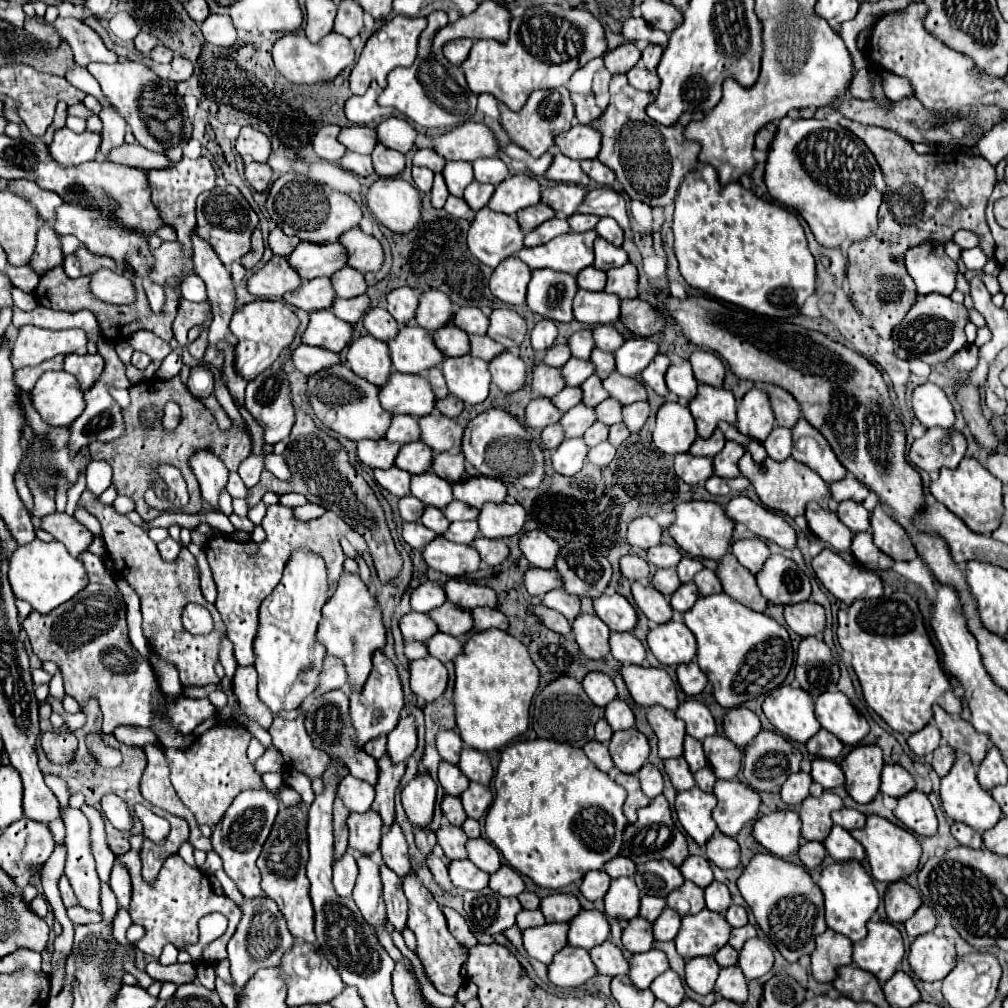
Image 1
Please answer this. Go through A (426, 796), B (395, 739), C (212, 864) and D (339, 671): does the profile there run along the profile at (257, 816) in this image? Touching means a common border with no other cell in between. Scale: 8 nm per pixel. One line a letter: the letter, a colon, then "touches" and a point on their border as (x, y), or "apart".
A: apart
B: apart
C: touches (219, 857)
D: apart

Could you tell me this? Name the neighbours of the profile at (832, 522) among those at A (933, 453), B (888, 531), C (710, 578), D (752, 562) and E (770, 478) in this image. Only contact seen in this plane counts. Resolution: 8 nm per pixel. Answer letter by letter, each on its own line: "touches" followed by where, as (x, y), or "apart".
A: apart
B: apart
C: apart
D: apart
E: touches (817, 503)

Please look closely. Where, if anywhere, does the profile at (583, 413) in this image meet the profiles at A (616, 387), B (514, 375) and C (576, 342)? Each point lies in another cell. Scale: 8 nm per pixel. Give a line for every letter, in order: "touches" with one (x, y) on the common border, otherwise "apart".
A: apart
B: apart
C: apart

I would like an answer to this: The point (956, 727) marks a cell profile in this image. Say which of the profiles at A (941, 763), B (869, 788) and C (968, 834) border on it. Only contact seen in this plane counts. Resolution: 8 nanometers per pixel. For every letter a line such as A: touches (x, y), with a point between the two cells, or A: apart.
A: touches (950, 746)
B: apart
C: apart

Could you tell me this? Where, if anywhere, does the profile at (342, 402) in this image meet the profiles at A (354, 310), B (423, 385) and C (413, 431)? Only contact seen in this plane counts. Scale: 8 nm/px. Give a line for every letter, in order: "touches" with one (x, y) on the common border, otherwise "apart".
A: apart
B: touches (381, 403)
C: touches (389, 426)

